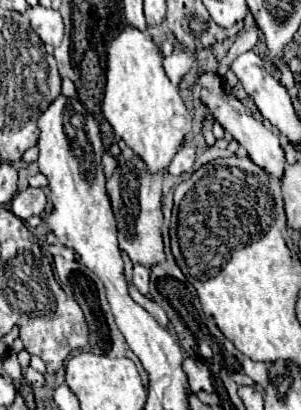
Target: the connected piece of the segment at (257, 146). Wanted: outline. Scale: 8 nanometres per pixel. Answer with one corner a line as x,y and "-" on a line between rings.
205,72
201,76
201,80
197,82
193,94
207,104
207,108
215,116
215,120
247,150
249,158
257,166
261,166
265,172
269,172
275,178
281,178
283,176
283,172
285,172
285,152
283,152
283,148
279,144
279,136
273,134
269,128
265,128
263,122
257,122
251,116
251,112
247,112
247,108
241,104
241,100
237,96
227,94
227,90
223,88
223,82
221,82
221,78
217,74

